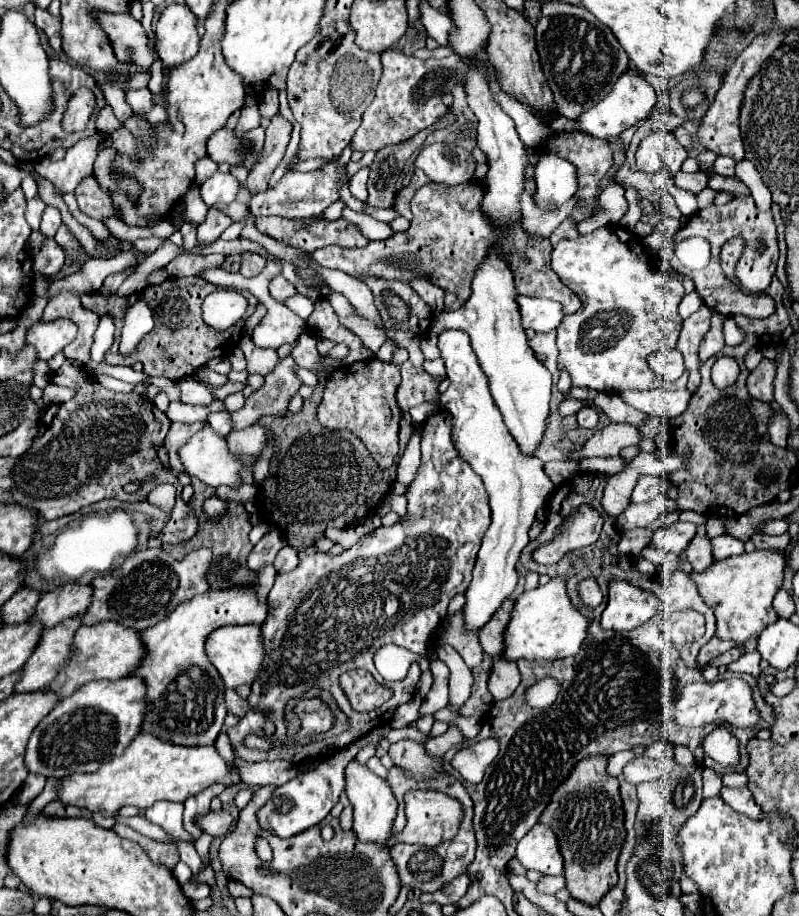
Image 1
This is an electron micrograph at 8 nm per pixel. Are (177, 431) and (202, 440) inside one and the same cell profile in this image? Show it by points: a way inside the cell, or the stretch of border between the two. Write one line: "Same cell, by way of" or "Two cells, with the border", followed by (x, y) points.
Two cells, with the border (189, 473), (182, 464), (179, 449), (198, 430), (201, 430), (202, 426)

